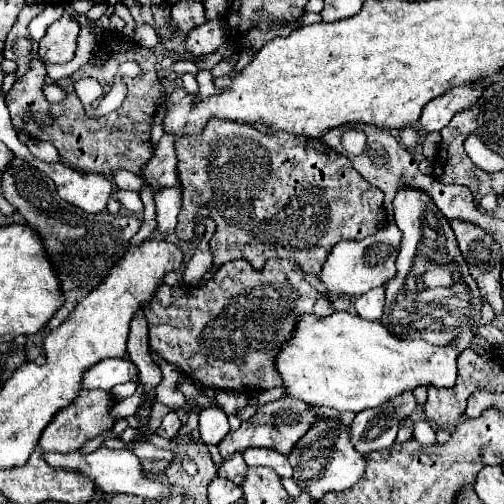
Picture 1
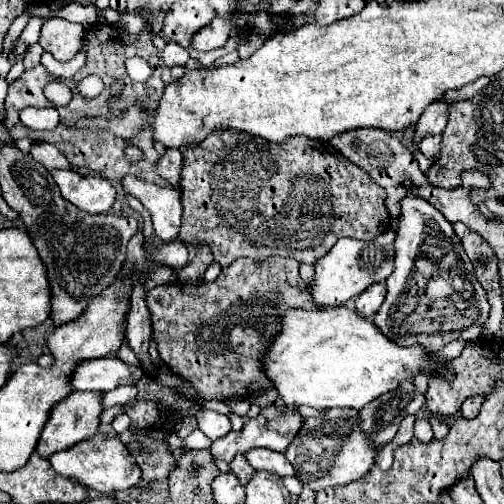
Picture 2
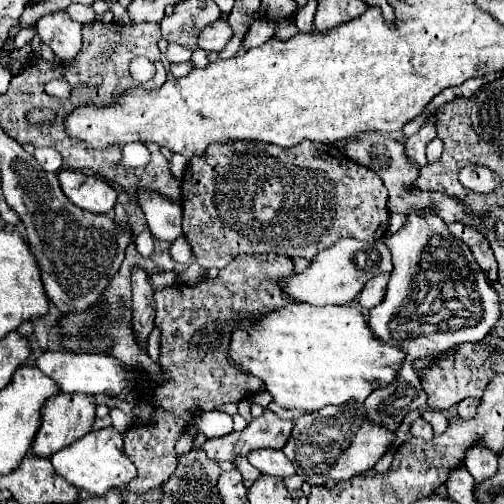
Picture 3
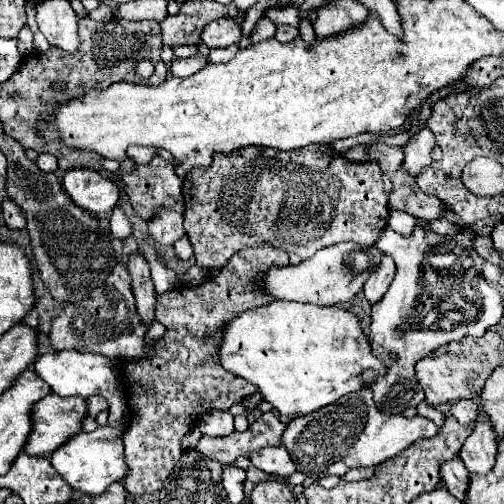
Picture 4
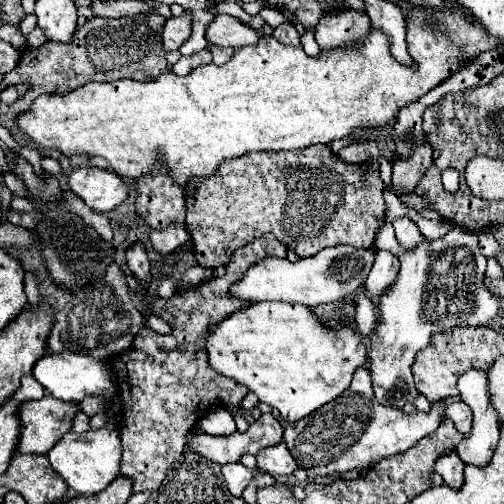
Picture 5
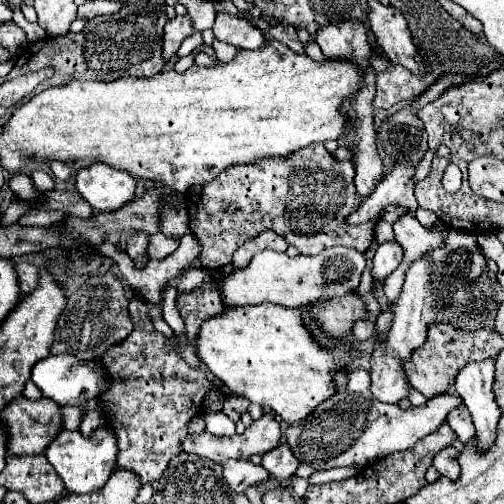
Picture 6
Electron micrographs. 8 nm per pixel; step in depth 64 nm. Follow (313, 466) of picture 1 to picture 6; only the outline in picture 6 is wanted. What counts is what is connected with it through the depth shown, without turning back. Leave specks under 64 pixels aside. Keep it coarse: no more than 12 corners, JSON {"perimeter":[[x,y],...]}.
{"perimeter":[[366,370],[324,400],[290,450],[316,470],[368,466],[412,448],[462,404],[372,400]]}

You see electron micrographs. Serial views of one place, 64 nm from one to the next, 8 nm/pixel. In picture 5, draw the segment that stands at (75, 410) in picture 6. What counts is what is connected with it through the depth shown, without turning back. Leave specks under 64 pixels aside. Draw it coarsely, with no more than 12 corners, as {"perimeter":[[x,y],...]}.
{"perimeter":[[79,411],[71,431],[80,434],[89,430],[89,417]]}

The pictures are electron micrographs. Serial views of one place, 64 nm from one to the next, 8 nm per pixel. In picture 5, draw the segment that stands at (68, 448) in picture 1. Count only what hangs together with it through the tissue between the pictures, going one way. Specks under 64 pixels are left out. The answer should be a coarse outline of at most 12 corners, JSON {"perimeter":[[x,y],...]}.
{"perimeter":[[52,396],[20,404],[16,452],[46,454],[80,404]]}

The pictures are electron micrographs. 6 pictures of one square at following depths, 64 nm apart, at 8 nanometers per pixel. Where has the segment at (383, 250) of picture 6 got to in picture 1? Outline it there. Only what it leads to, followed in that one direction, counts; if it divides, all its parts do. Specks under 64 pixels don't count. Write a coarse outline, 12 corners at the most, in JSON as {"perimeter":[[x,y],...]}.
{"perimeter":[[384,286],[372,288],[354,302],[358,316],[378,320]]}

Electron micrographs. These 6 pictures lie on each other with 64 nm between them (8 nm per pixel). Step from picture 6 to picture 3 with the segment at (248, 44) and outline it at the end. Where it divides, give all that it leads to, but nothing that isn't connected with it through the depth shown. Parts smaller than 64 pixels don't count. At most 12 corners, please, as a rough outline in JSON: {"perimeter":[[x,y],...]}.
{"perimeter":[[226,18],[200,32],[198,46],[220,52],[232,38]]}

